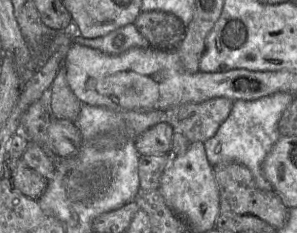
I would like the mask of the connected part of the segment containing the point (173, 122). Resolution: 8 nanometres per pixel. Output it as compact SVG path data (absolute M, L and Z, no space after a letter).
M212 98L200 103L186 103L168 110L168 124L191 142L204 143L212 138L228 118L234 101Z

